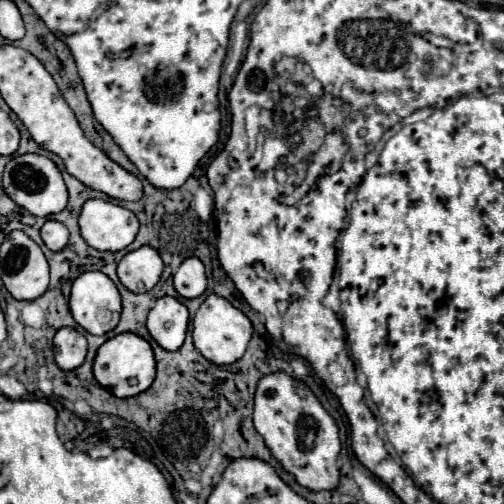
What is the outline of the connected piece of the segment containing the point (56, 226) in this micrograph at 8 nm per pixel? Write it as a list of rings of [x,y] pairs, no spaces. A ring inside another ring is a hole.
[[[46,220],[46,224],[40,230],[40,236],[44,240],[44,244],[50,250],[62,250],[68,244],[68,230],[64,224],[56,222],[56,220]]]

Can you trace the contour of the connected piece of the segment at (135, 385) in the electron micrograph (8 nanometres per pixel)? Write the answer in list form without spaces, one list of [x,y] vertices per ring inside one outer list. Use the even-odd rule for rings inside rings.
[[[128,332],[128,334],[118,334],[106,340],[98,348],[92,370],[102,388],[110,390],[118,398],[130,398],[130,396],[144,392],[152,384],[156,376],[156,360],[154,360],[150,344],[144,338]]]

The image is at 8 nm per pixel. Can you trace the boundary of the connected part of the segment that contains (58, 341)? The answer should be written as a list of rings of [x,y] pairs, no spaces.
[[[60,328],[52,340],[54,360],[58,368],[64,372],[78,368],[84,362],[86,350],[88,350],[86,338],[80,332],[76,332],[74,328]]]

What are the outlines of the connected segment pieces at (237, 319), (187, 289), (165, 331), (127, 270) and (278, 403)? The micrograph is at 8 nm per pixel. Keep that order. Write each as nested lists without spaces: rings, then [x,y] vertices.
[[[210,294],[202,306],[198,308],[194,322],[192,322],[192,338],[194,338],[194,346],[196,350],[212,364],[234,364],[236,360],[240,360],[246,352],[246,346],[252,338],[252,324],[250,320],[238,310],[234,308],[228,300]]]
[[[186,258],[174,274],[174,288],[182,298],[198,298],[206,290],[204,264],[198,258]]]
[[[164,296],[150,310],[146,328],[164,350],[174,352],[184,344],[188,328],[188,310],[180,300]]]
[[[142,246],[138,250],[128,252],[120,262],[118,262],[118,278],[122,286],[134,294],[148,292],[156,286],[162,274],[162,260],[158,252],[150,246]]]
[[[284,372],[264,376],[258,382],[254,396],[254,428],[264,438],[270,454],[296,478],[300,486],[312,492],[338,488],[338,426],[304,382],[294,380]]]

